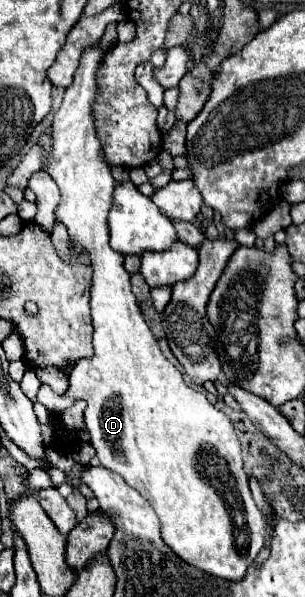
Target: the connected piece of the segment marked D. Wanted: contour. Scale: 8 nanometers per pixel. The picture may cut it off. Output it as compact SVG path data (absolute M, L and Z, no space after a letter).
M93 46L83 52L81 64L75 72L73 84L65 90L63 104L55 112L51 126L51 156L43 166L61 190L61 202L55 208L55 220L61 222L73 240L77 254L87 254L93 268L91 284L91 316L95 326L93 356L79 360L69 374L69 387L65 395L55 394L42 384L37 400L51 411L63 411L78 400L87 401L85 422L91 434L91 444L97 450L101 466L119 474L131 488L135 488L157 512L161 520L161 536L165 544L181 556L187 564L223 580L241 580L253 564L259 550L265 546L267 524L261 510L255 506L247 474L241 462L239 438L227 414L217 410L205 394L193 390L181 378L181 372L163 356L149 324L143 318L139 302L131 292L131 274L123 268L125 256L115 252L109 244L107 212L113 200L115 180L107 162L99 156L101 144L97 140L95 124L91 118L91 104L97 94L95 72L103 58L103 50Z

